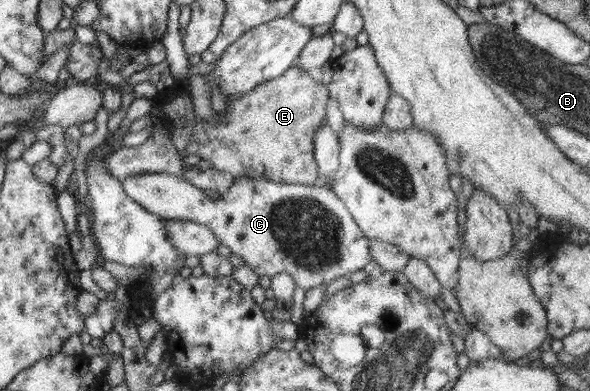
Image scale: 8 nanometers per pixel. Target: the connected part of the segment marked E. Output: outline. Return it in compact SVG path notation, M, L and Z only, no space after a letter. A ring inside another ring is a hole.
M291 66L279 78L258 85L248 94L234 98L227 98L227 105L223 113L217 113L216 126L204 122L194 113L193 97L191 91L180 88L177 84L163 93L159 100L161 111L157 114L159 123L169 130L171 144L179 156L185 158L197 154L200 160L211 163L213 169L222 173L229 173L238 180L247 178L266 178L273 182L289 184L304 184L313 186L318 184L321 176L315 163L315 133L327 124L327 104L330 100L328 86L310 78L308 72Z

